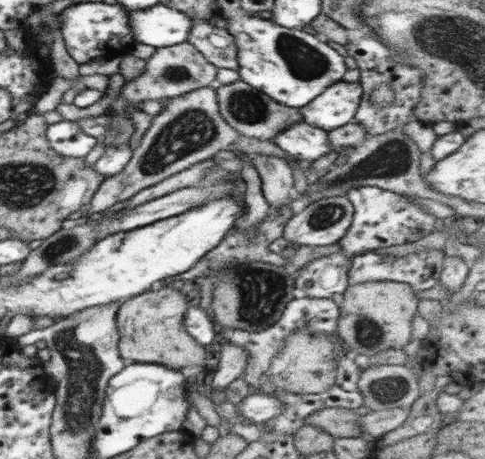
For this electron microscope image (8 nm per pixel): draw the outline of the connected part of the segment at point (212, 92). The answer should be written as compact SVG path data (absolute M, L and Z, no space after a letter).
M210 85L164 102L164 109L152 117L151 126L146 130L139 144L133 148L132 158L126 167L122 169L122 172L105 179L86 210L91 215L104 212L117 203L130 200L146 187L154 186L176 173L189 169L196 163L212 159L222 150L244 153L249 156L270 155L270 157L278 157L284 161L292 159L298 163L305 174L308 173L308 179L314 181L320 179L326 172L314 172L312 162L292 158L292 155L286 154L270 139L246 137L230 127L219 112L215 85Z

